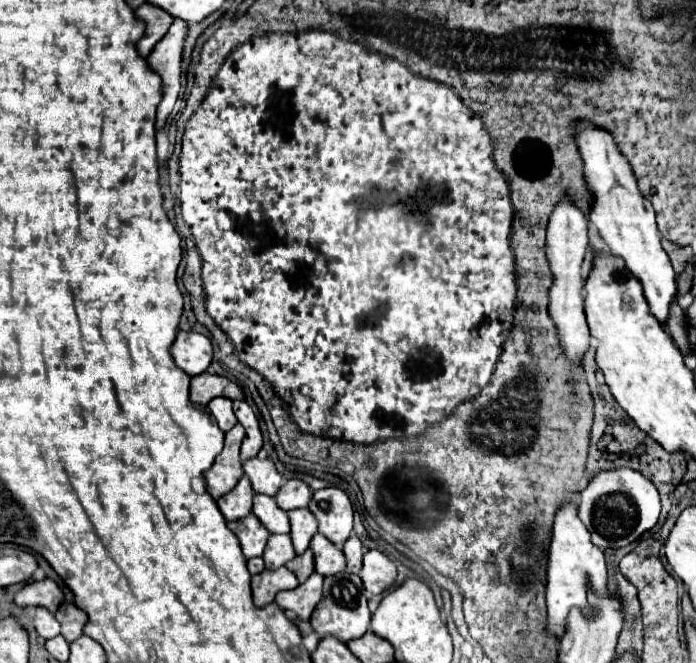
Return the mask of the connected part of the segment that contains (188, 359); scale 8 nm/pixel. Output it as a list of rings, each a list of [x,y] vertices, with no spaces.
[[[179,332],[173,342],[171,356],[185,374],[197,376],[209,368],[213,346],[211,340],[199,332]]]

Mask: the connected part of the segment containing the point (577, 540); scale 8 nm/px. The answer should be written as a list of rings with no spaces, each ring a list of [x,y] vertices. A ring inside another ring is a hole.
[[[573,502],[563,504],[555,516],[553,524],[553,540],[549,548],[549,566],[547,566],[547,612],[549,624],[547,630],[557,638],[565,632],[565,618],[573,606],[583,608],[587,616],[595,614],[587,604],[587,582],[595,590],[595,594],[607,592],[607,566],[605,556],[599,546],[591,542],[591,534],[585,524],[577,516],[577,506]],[[589,578],[589,580],[587,580]]]

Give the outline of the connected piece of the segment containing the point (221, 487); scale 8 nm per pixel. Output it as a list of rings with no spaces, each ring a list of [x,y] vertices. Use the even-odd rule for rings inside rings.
[[[241,424],[233,426],[225,434],[223,452],[215,458],[213,466],[205,472],[207,490],[215,500],[221,498],[223,494],[231,492],[235,488],[235,484],[239,482],[239,478],[243,476],[243,468],[241,468],[241,460],[239,460],[239,448],[241,448],[243,436],[245,436],[243,426]]]

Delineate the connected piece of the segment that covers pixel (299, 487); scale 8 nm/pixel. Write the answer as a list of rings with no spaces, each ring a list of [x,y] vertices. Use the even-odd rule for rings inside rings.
[[[295,478],[295,480],[287,480],[279,488],[275,500],[277,500],[277,506],[281,510],[289,512],[289,510],[295,510],[295,508],[305,508],[309,504],[311,496],[313,496],[313,490],[303,480]]]

